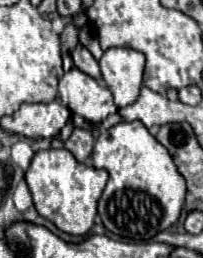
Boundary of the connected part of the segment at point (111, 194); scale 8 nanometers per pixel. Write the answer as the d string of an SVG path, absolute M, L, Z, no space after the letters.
M119 122L103 130L95 142L91 160L95 168L109 172L97 206L101 222L109 232L131 242L149 242L179 220L185 202L185 178L179 174L167 148L149 134L143 122Z

